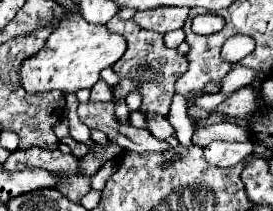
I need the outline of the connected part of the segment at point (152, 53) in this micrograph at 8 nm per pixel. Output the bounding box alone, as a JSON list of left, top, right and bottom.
[107,16,187,116]

